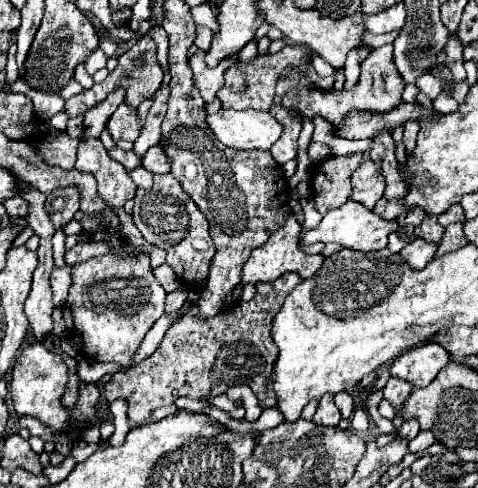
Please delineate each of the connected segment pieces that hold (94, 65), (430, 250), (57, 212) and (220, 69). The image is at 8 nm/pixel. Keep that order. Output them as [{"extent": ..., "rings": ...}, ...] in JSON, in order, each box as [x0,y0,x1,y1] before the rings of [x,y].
[{"extent":[84,49,108,76],"rings":[[[97,49],[88,57],[84,67],[87,73],[92,76],[96,71],[106,67],[107,60],[108,58],[106,58],[104,52]]]},{"extent":[399,239,439,269],"rings":[[[415,239],[413,243],[409,243],[403,251],[399,251],[403,255],[403,259],[413,267],[413,269],[423,269],[437,253],[439,243],[429,243],[425,239]]]},{"extent":[45,185,81,229],"rings":[[[75,185],[59,187],[47,195],[45,207],[49,211],[51,221],[55,223],[55,229],[61,229],[63,223],[69,223],[75,217],[75,213],[79,211],[79,201],[81,193]]]},{"extent":[189,51,233,103],"rings":[[[197,51],[193,57],[189,57],[189,67],[193,71],[195,87],[199,89],[205,103],[215,99],[215,93],[217,93],[217,89],[221,89],[221,83],[223,83],[223,73],[231,64],[233,64],[231,59],[225,59],[225,63],[219,63],[215,69],[209,69],[209,67],[205,67],[203,51]]]}]

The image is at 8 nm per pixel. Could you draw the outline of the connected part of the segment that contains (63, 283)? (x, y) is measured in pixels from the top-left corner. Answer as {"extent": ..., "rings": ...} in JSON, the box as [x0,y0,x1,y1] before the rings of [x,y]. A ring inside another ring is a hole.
{"extent":[51,267,71,307],"rings":[[[55,267],[51,273],[51,287],[53,287],[53,303],[55,307],[61,307],[65,303],[67,291],[71,287],[71,267]]]}

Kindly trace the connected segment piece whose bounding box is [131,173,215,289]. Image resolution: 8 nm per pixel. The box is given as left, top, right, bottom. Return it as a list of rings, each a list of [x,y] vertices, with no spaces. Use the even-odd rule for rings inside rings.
[[[155,175],[151,189],[137,189],[133,205],[133,223],[141,235],[155,247],[167,251],[167,265],[189,287],[201,287],[209,275],[209,263],[213,259],[213,241],[209,235],[209,223],[197,209],[193,199],[181,189],[179,181],[171,175]]]

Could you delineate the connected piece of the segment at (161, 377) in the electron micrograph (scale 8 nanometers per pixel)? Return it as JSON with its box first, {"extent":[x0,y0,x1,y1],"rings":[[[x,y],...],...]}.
{"extent":[103,275,301,425],"rings":[[[281,275],[281,279],[269,285],[257,285],[257,295],[251,301],[239,301],[235,307],[223,309],[211,319],[197,319],[193,315],[173,319],[171,329],[151,357],[129,371],[115,373],[103,387],[107,403],[125,399],[129,405],[127,417],[133,425],[147,423],[157,407],[171,405],[181,395],[207,399],[223,395],[235,385],[249,385],[257,395],[261,409],[275,407],[277,397],[273,391],[267,391],[267,385],[273,381],[273,363],[279,353],[271,337],[271,323],[285,297],[301,281],[299,275]]]}

